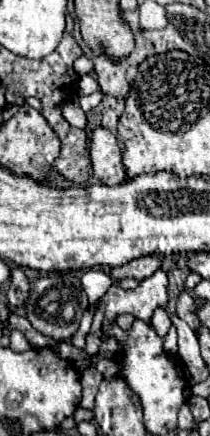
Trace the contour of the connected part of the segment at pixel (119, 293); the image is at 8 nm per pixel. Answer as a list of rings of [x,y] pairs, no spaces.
[[[163,270],[139,282],[133,290],[123,290],[113,284],[99,300],[105,306],[105,318],[115,320],[119,314],[133,314],[141,320],[151,320],[155,308],[167,306],[167,274]]]

